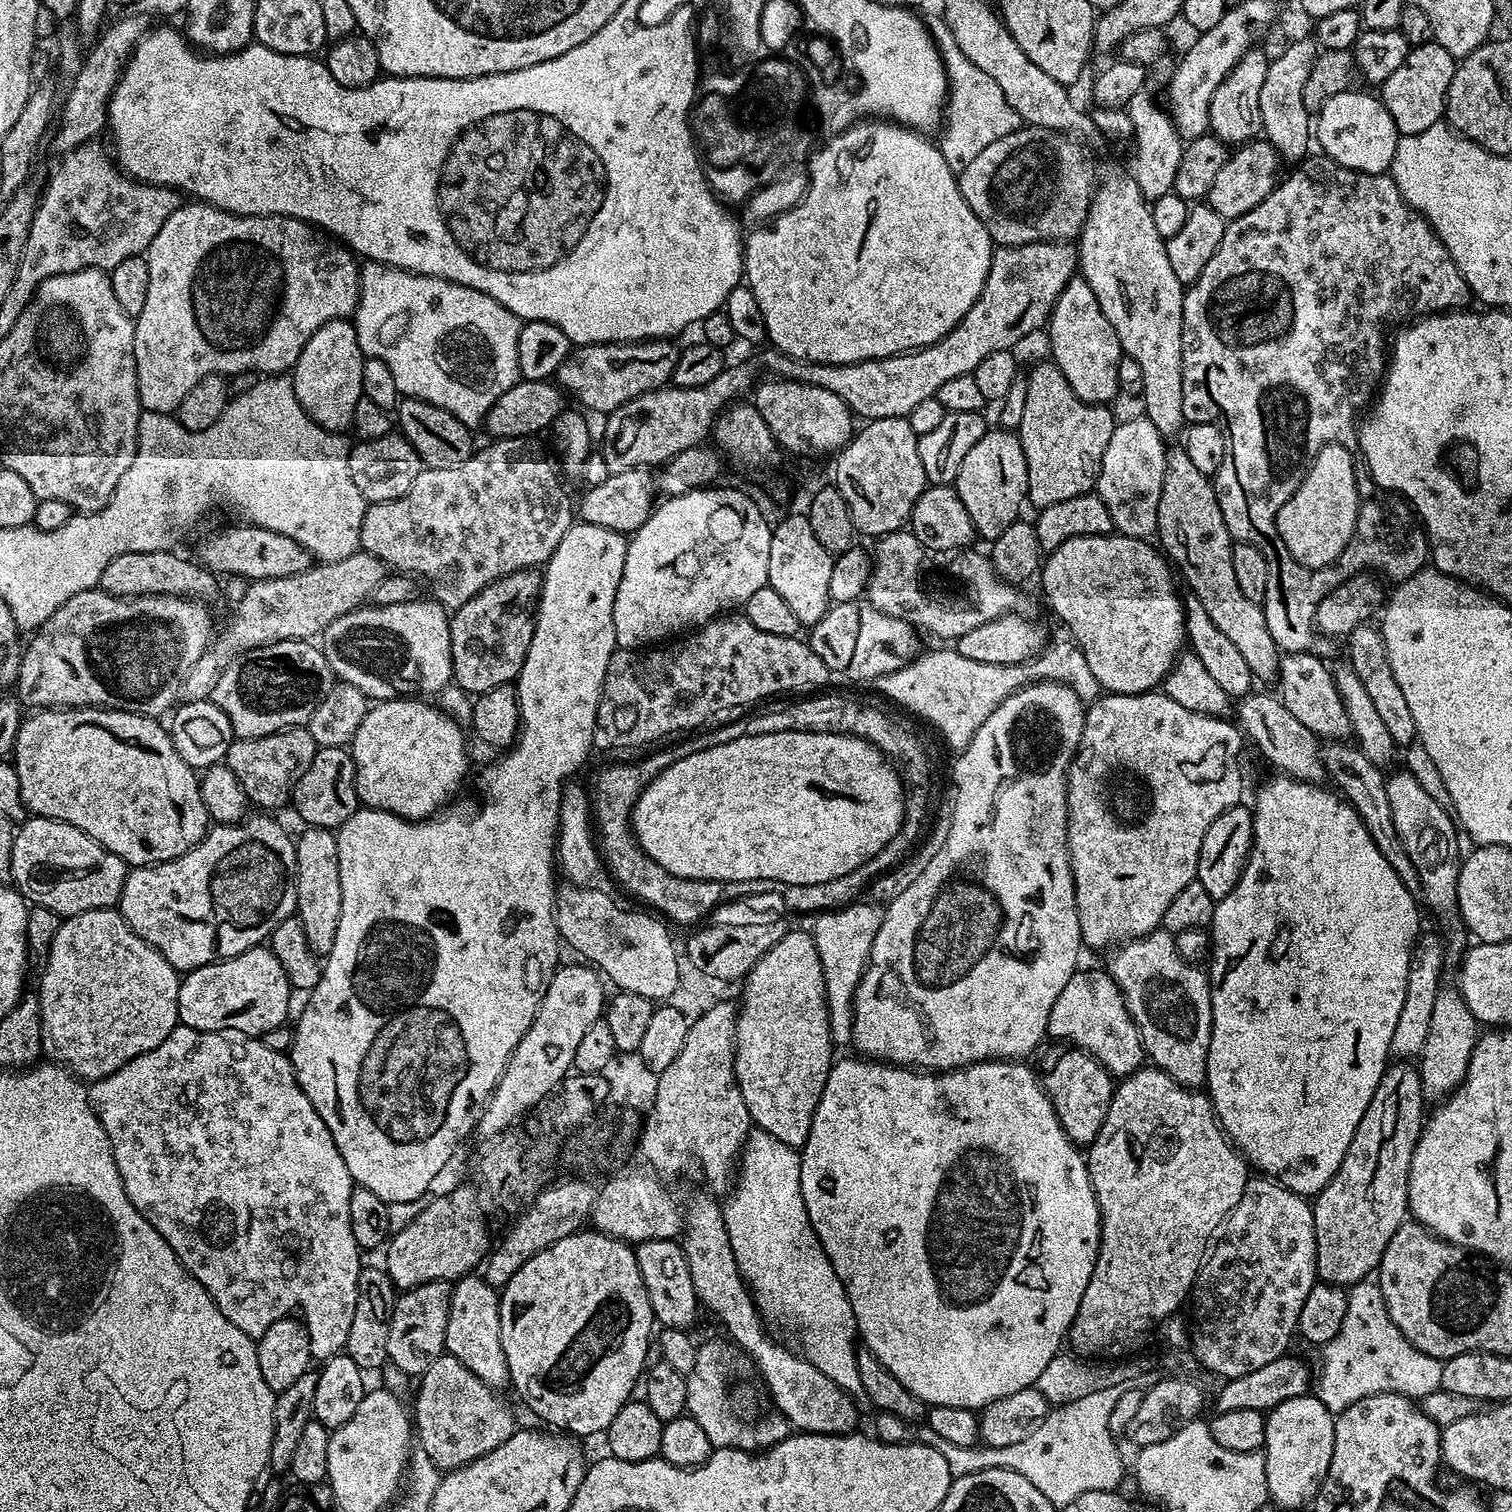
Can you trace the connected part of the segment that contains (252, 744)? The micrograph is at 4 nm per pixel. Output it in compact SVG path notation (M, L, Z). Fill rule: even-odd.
M307 727L285 728L283 732L266 734L262 738L236 738L228 748L226 763L238 778L249 801L260 810L276 810L292 799L292 790L298 786L298 778L310 770L317 750L314 738Z

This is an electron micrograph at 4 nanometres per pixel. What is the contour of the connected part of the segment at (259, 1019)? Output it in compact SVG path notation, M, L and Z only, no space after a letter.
M257 946L228 960L217 960L187 973L178 990L180 1024L203 1032L238 1030L247 1036L263 1037L266 1030L274 1030L285 1023L288 1003L294 989L288 983L282 962L267 946Z

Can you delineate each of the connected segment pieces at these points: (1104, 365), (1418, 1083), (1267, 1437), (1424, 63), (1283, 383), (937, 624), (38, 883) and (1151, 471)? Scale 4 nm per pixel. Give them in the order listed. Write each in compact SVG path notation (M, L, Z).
M1073 278L1062 290L1048 318L1047 332L1052 343L1051 359L1062 370L1066 382L1070 382L1070 390L1087 404L1111 405L1111 400L1120 392L1120 343L1114 326L1106 322L1106 314L1102 314L1102 306L1098 306L1098 298L1094 298L1094 290L1090 290L1083 278Z
M1392 1062L1384 1069L1378 1090L1374 1090L1374 1098L1370 1098L1370 1106L1366 1106L1366 1114L1362 1114L1354 1138L1350 1138L1350 1150L1346 1150L1342 1166L1338 1166L1334 1178L1330 1178L1319 1197L1311 1201L1316 1235L1316 1275L1323 1283L1351 1286L1367 1281L1379 1269L1386 1245L1394 1238L1394 1230L1398 1230L1409 1215L1410 1158L1426 1123L1426 1097L1420 1070L1415 1063L1410 1063Z
M1316 1394L1290 1398L1274 1406L1264 1417L1264 1461L1266 1462L1266 1486L1268 1499L1277 1509L1304 1508L1316 1499L1330 1470L1330 1458L1334 1458L1334 1413L1326 1408Z
M1417 44L1409 51L1406 62L1386 78L1382 85L1382 99L1400 136L1413 136L1441 123L1457 63L1457 57L1451 56L1441 44Z
M1309 154L1295 165L1296 168L1288 177L1281 179L1272 193L1265 200L1258 202L1254 210L1242 214L1238 218L1227 221L1224 225L1222 242L1218 242L1218 250L1210 262L1206 262L1206 270L1184 293L1184 333L1182 334L1182 410L1184 419L1188 424L1210 424L1210 404L1224 404L1228 421L1218 422L1214 418L1214 426L1224 429L1228 438L1234 438L1236 448L1236 464L1238 472L1242 476L1242 486L1250 484L1248 496L1254 498L1248 502L1250 512L1242 510L1246 508L1246 500L1234 502L1236 498L1226 498L1224 502L1218 502L1222 510L1222 518L1230 530L1233 541L1242 544L1253 544L1262 550L1266 558L1266 566L1270 570L1270 582L1266 582L1266 598L1263 602L1264 617L1266 626L1270 630L1270 638L1274 638L1276 647L1281 653L1309 652L1312 656L1328 658L1332 652L1333 641L1325 635L1318 634L1315 625L1315 610L1320 602L1321 596L1334 590L1344 580L1349 579L1356 573L1363 573L1371 570L1381 577L1389 576L1392 582L1399 582L1410 578L1415 572L1422 571L1430 560L1430 549L1428 546L1428 533L1425 532L1423 523L1418 519L1407 500L1396 494L1384 494L1372 496L1366 504L1366 514L1361 515L1356 524L1356 533L1352 537L1350 545L1341 554L1340 559L1331 567L1310 570L1304 568L1295 558L1291 556L1285 542L1279 536L1276 529L1276 515L1295 491L1303 482L1305 472L1313 461L1323 444L1334 444L1341 439L1340 427L1344 420L1348 420L1355 414L1356 408L1363 409L1377 395L1378 389L1386 375L1386 340L1384 344L1384 327L1387 324L1403 325L1405 322L1415 321L1421 316L1434 316L1437 312L1455 312L1469 307L1468 300L1473 299L1471 290L1466 286L1458 266L1454 266L1454 258L1446 250L1446 246L1438 238L1438 234L1425 222L1420 213L1409 208L1402 198L1398 186L1392 181L1391 175L1378 173L1362 173L1348 169L1344 165L1331 159L1325 154Z
M910 530L891 532L888 536L879 537L875 544L876 556L874 552L866 589L868 603L882 610L882 614L890 614L895 620L902 620L921 633L929 632L932 636L941 636L944 640L955 642L962 634L974 630L974 626L982 626L986 622L994 622L999 616L1021 611L1020 607L1024 604L1020 597L1021 589L1002 580L985 553L984 556L973 550L935 553L920 544Z
M29 815L15 829L12 838L11 883L29 905L55 912L61 918L77 916L86 910L119 905L124 879L127 878L129 871L129 865L125 864L122 858L110 854L94 838L61 820Z
M1143 414L1121 419L1114 434L1110 434L1110 446L1102 454L1102 466L1094 489L1110 510L1113 529L1119 535L1133 536L1135 540L1151 537L1158 522L1158 498L1162 498L1162 478L1166 474L1166 438Z

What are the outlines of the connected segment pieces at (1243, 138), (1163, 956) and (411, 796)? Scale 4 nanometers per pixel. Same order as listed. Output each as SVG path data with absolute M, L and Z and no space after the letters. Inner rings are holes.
M1254 46L1243 58L1226 74L1226 78L1214 92L1210 104L1210 118L1208 127L1211 135L1225 144L1225 146L1239 146L1255 140L1261 135L1264 123L1262 122L1262 105L1258 103L1262 81L1266 78L1269 53L1264 53L1260 46Z
M1163 930L1137 936L1119 945L1112 954L1106 971L1124 993L1126 1010L1134 1026L1138 1026L1147 1059L1180 1085L1193 1090L1201 1087L1206 1082L1212 1033L1209 973L1203 967L1186 962L1186 958L1178 954L1175 935Z
M393 698L369 707L366 718L362 718L350 751L356 767L356 792L363 807L381 808L403 820L426 820L441 811L463 786L470 767L469 745L460 729L463 727L439 707L431 708L428 704L431 703L420 698Z

